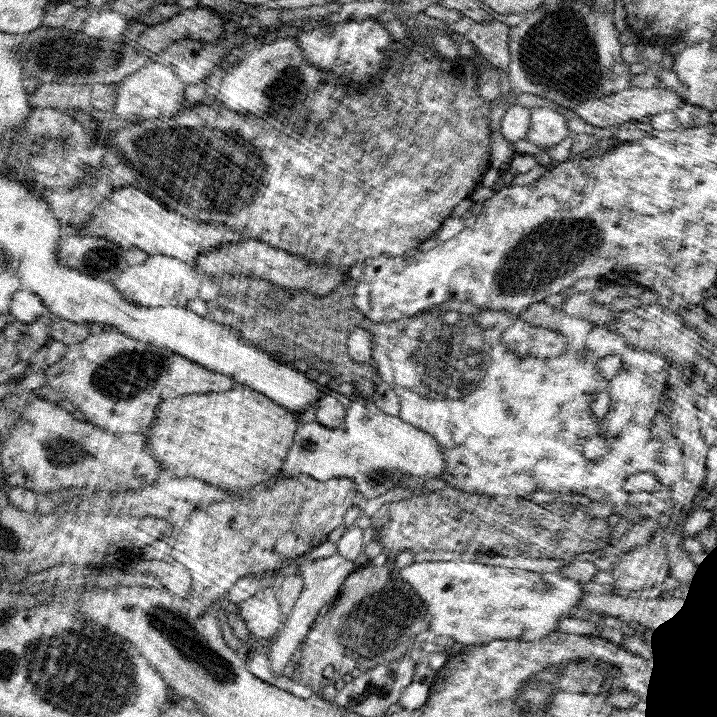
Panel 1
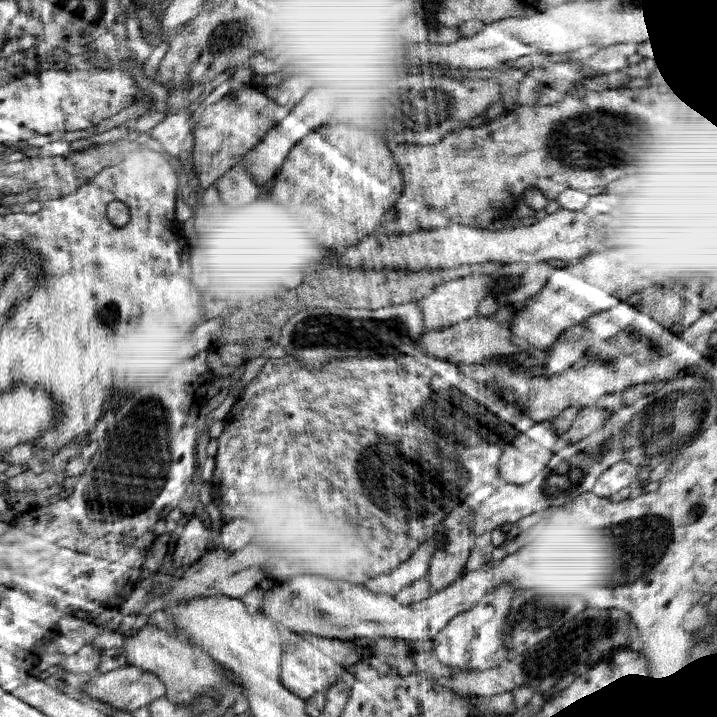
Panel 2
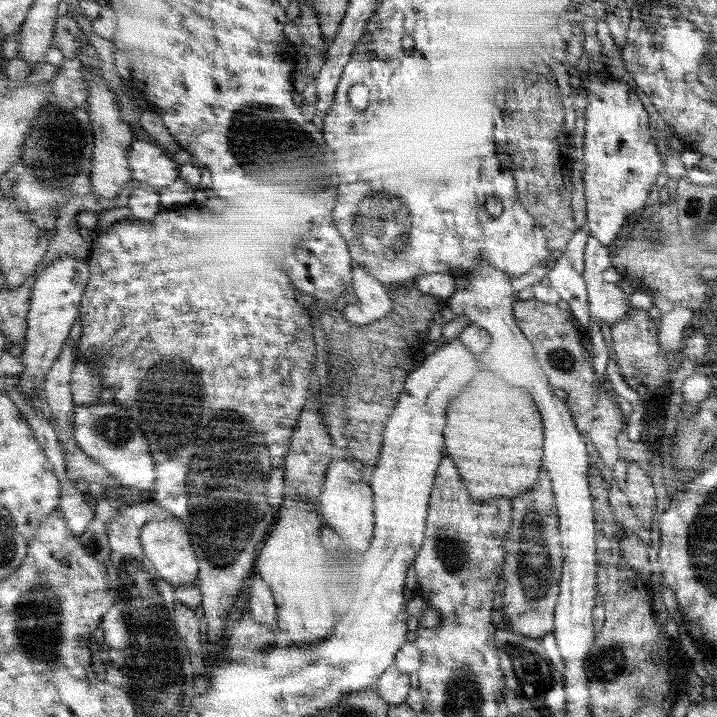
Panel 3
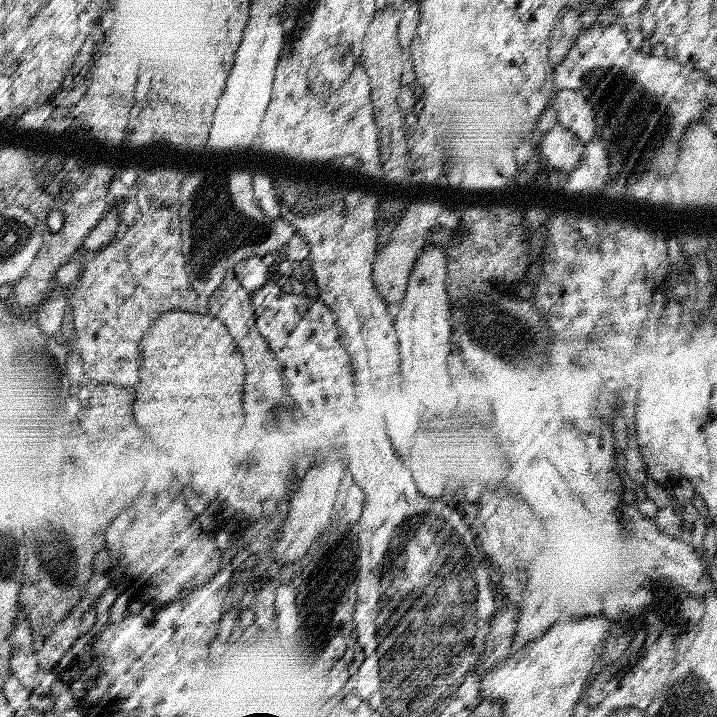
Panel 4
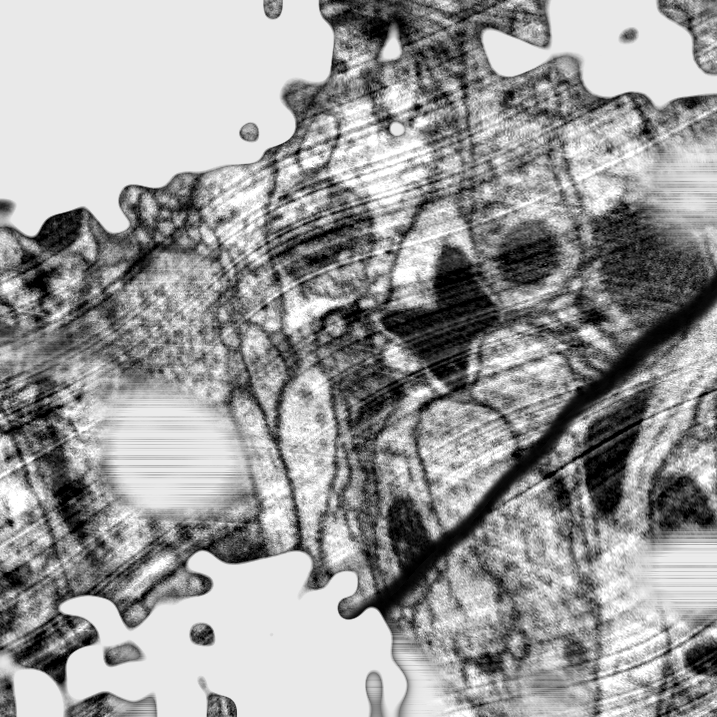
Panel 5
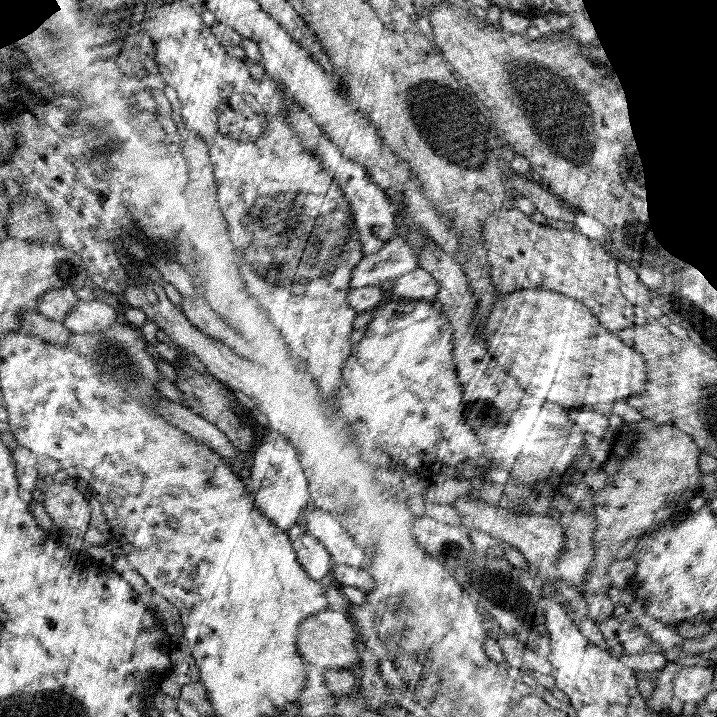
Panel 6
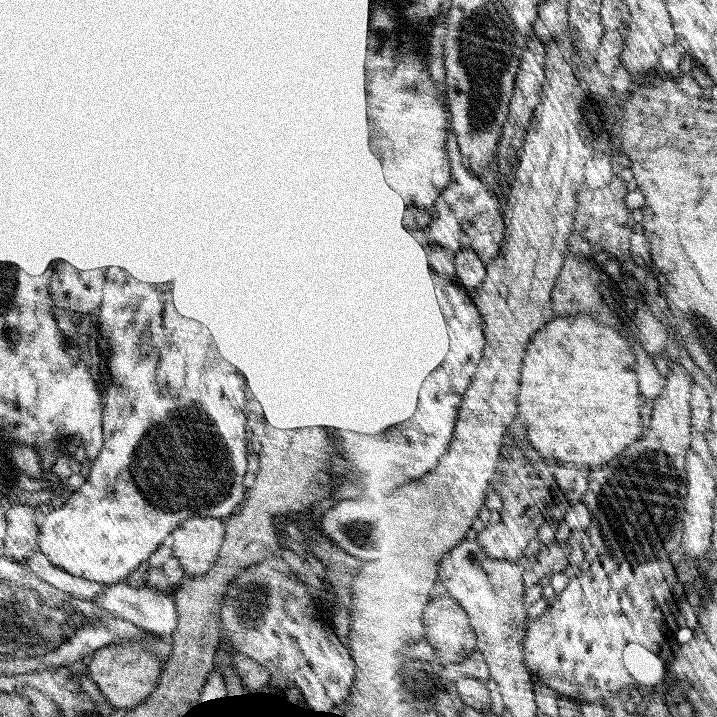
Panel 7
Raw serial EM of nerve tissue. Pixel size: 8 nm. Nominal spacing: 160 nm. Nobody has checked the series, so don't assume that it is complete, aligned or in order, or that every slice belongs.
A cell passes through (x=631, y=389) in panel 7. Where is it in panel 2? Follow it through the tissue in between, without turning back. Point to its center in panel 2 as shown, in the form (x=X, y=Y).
(x=335, y=182)

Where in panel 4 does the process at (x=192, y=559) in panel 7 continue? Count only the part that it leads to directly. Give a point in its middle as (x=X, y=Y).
(x=507, y=531)

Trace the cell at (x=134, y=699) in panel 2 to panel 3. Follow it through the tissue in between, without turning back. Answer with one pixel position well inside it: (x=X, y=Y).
(x=36, y=36)

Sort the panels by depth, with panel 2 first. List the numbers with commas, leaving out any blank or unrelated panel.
2, 3, 1, 5, 4, 6, 7

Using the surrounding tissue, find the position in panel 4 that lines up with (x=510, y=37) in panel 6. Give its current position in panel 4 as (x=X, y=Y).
(x=66, y=117)

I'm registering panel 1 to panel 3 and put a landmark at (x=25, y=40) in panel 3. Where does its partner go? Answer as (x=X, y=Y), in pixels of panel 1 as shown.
(x=653, y=55)

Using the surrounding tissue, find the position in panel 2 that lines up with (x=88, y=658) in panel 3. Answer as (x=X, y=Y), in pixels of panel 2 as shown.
(x=638, y=504)

